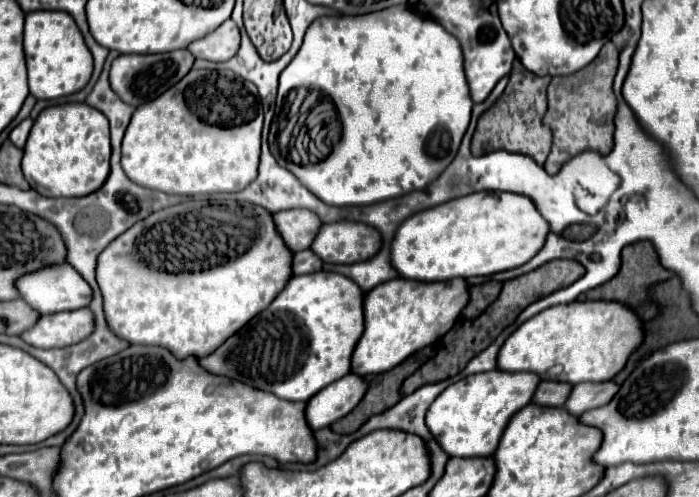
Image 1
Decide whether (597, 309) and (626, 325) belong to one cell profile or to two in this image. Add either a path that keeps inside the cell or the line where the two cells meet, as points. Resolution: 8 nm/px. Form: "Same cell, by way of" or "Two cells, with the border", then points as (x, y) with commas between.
Same cell, by way of (619, 313)

